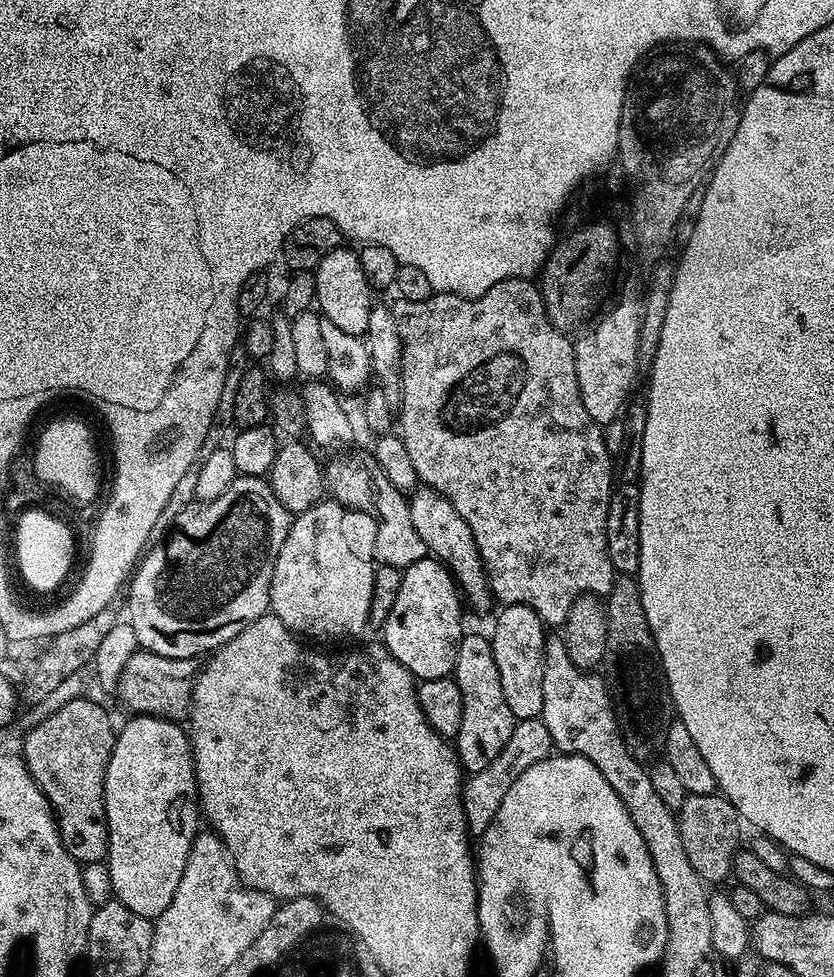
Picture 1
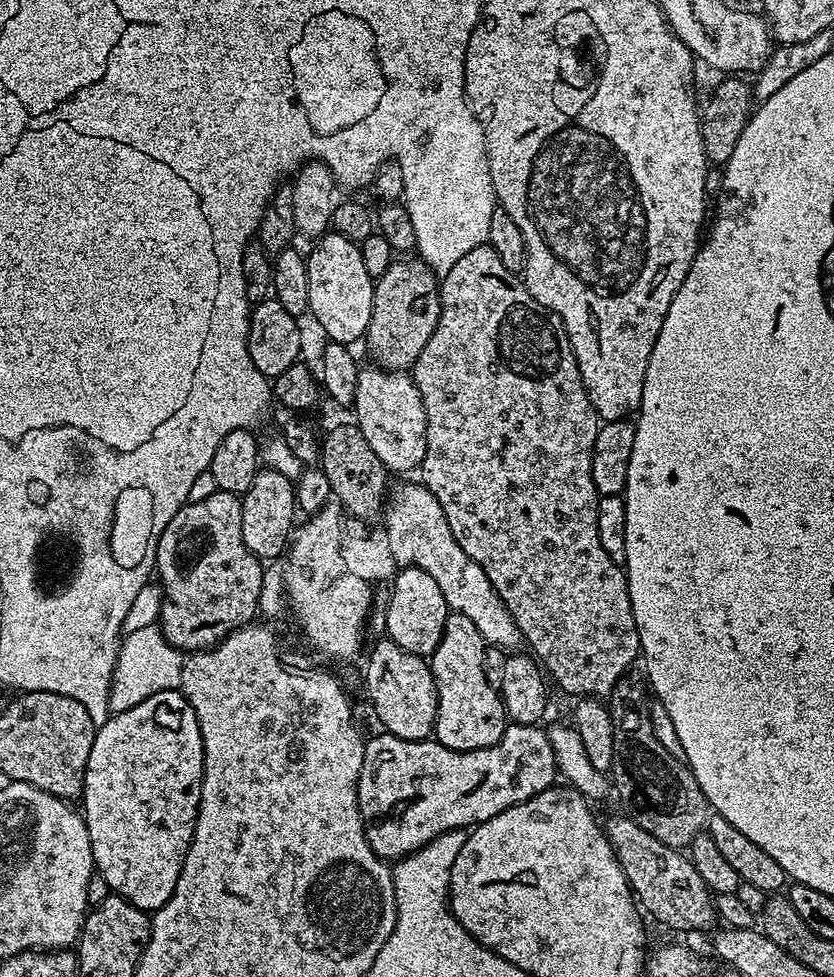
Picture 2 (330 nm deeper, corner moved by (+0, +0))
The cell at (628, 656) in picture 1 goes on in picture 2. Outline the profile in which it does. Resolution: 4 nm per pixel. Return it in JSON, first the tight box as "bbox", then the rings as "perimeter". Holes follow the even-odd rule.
{"bbox":[610,674,710,849],"perimeter":[[[625,674],[614,686],[610,711],[614,726],[614,762],[611,787],[624,803],[623,811],[642,830],[654,834],[666,846],[687,849],[694,837],[705,831],[710,815],[708,799],[702,794],[692,769],[683,760],[675,760],[654,734],[650,722],[650,688],[643,679]]]}

